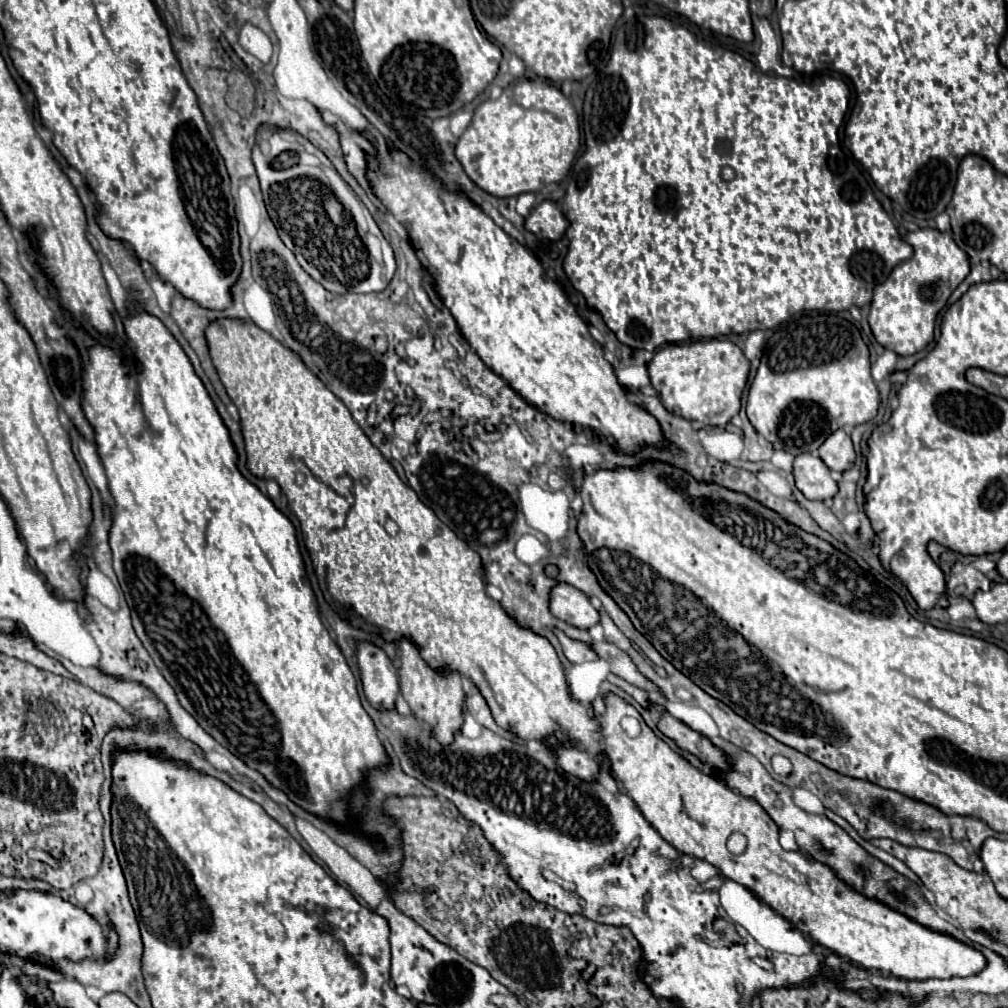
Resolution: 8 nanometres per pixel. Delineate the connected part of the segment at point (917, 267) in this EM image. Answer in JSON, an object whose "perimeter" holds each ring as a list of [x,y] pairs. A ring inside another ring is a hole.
{"perimeter":[[[925,227],[925,229],[917,229],[917,231],[911,231],[903,237],[909,245],[913,245],[915,253],[911,259],[899,263],[891,273],[889,277],[879,283],[875,289],[873,289],[873,303],[871,303],[871,311],[869,311],[869,325],[871,325],[871,331],[875,335],[875,339],[885,347],[885,349],[891,349],[895,351],[897,355],[913,355],[917,351],[921,351],[923,347],[927,347],[927,343],[933,339],[933,333],[935,333],[935,319],[939,315],[939,311],[947,305],[947,299],[949,295],[955,291],[955,287],[967,277],[969,273],[969,257],[965,251],[961,251],[957,247],[957,243],[953,241],[951,233],[945,231],[937,231],[937,229],[931,229],[931,227]]]}

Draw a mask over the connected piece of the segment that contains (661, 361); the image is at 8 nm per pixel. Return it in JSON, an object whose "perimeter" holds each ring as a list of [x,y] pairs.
{"perimeter":[[[701,339],[701,341],[691,341],[691,343],[673,343],[665,345],[655,351],[655,357],[647,365],[649,369],[649,379],[653,389],[659,393],[663,407],[689,421],[701,421],[707,425],[725,425],[733,415],[739,413],[741,409],[741,395],[747,385],[749,377],[749,361],[743,355],[743,351],[727,341],[727,339]]]}

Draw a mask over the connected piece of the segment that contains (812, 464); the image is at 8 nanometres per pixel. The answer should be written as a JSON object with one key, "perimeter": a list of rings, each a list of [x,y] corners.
{"perimeter":[[[811,453],[797,455],[793,465],[793,477],[795,477],[795,487],[807,499],[821,501],[837,493],[837,483],[831,479],[827,465],[817,455]]]}

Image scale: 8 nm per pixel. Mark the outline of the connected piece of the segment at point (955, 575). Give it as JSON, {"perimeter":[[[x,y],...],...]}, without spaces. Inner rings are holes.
{"perimeter":[[[955,563],[946,583],[946,593],[952,597],[971,597],[975,591],[987,591],[991,581],[971,565]]]}

